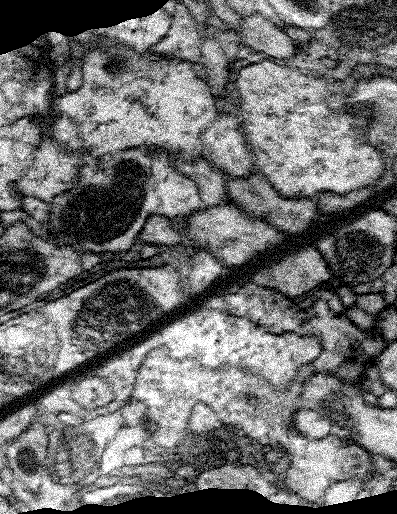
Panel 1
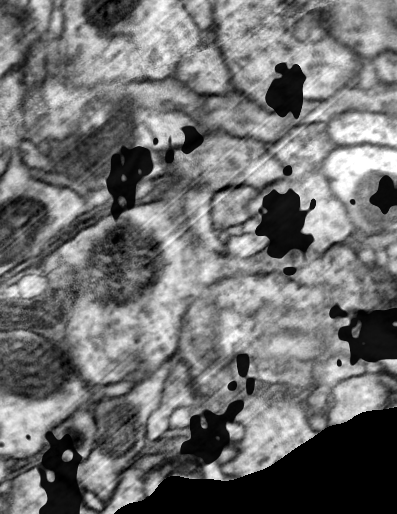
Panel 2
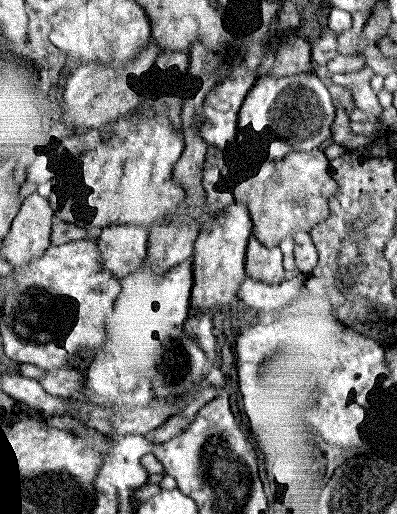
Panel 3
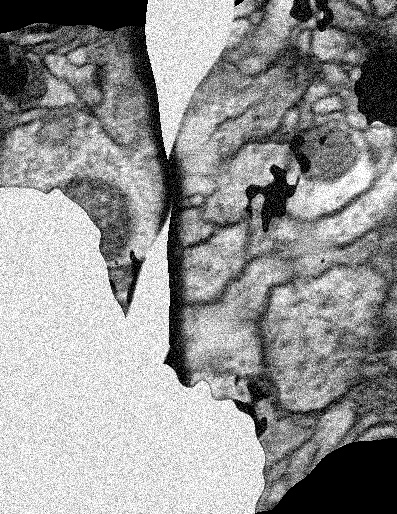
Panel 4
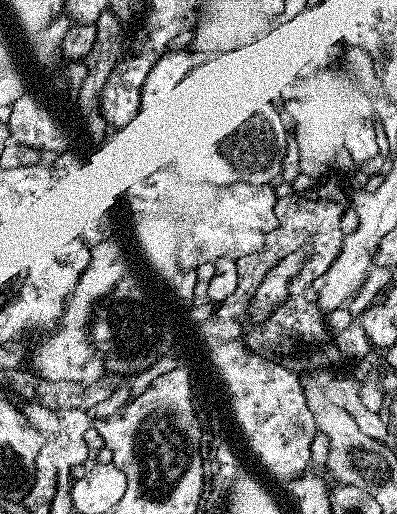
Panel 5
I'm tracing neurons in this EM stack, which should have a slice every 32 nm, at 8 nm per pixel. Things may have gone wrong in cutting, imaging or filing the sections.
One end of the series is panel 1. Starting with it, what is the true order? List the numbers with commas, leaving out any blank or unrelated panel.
1, 4, 2, 5, 3

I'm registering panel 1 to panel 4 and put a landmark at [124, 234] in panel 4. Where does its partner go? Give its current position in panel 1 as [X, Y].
[142, 299]

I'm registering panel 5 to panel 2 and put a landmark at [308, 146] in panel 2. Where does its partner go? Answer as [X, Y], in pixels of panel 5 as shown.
[157, 181]

